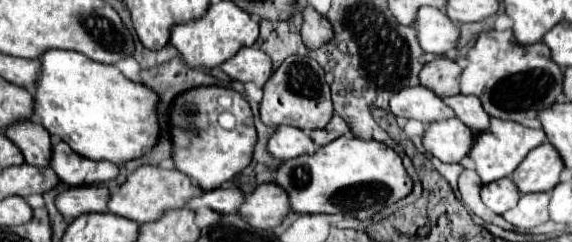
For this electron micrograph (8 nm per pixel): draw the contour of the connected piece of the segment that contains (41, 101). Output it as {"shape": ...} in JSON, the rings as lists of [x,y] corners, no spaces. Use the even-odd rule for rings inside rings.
{"shape":[[[46,50],[38,56],[40,76],[34,88],[34,120],[38,120],[52,138],[66,142],[76,154],[90,160],[108,160],[114,164],[140,158],[146,148],[152,148],[158,138],[156,102],[158,96],[144,84],[132,82],[112,64],[102,64],[70,50]]]}

